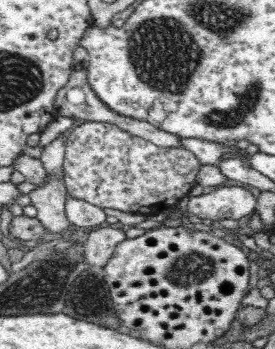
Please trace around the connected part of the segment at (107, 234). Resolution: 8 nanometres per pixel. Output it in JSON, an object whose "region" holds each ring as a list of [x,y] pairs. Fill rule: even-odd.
{"region":[[[101,225],[99,229],[91,231],[83,246],[84,259],[91,266],[103,268],[112,257],[116,245],[126,239],[122,229]]]}

